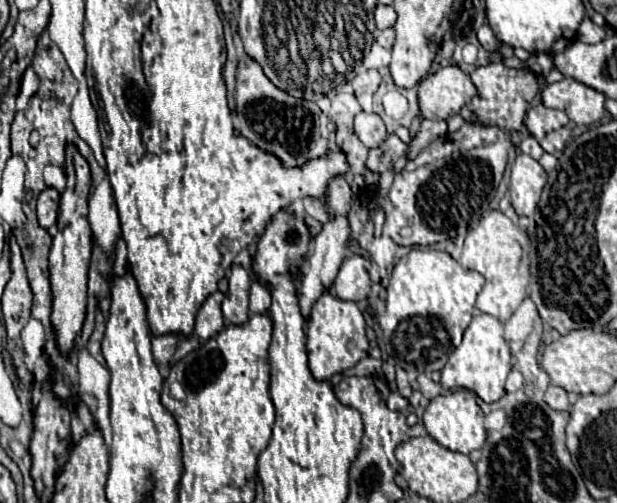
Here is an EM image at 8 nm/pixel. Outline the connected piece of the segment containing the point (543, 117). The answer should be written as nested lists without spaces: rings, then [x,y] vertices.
[[[535,104],[529,108],[527,118],[525,118],[525,126],[529,130],[529,134],[537,141],[541,141],[547,132],[551,130],[559,130],[569,122],[567,114],[561,110],[551,110],[545,108],[543,104]]]

